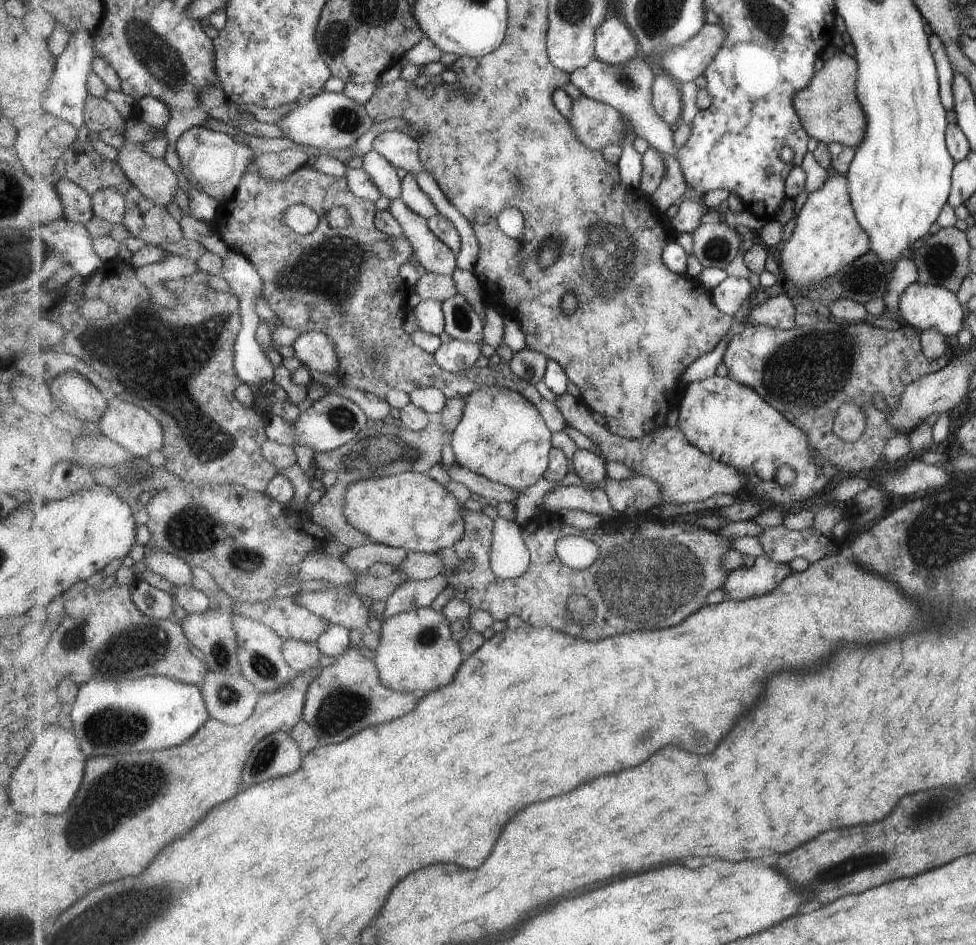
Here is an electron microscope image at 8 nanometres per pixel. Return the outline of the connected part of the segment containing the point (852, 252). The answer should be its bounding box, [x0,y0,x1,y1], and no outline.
[777,174,870,292]

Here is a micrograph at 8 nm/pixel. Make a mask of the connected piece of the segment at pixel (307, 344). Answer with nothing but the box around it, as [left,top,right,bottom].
[291,329,340,372]

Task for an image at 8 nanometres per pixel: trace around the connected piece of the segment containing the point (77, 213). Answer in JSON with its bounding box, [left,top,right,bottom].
[55,179,95,224]

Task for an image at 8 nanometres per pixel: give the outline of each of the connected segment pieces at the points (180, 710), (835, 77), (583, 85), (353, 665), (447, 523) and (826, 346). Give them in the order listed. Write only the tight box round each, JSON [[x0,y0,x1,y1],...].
[[73,677,210,757],[794,51,867,147],[572,56,680,158],[303,648,421,744],[344,471,465,553],[723,316,947,474]]

